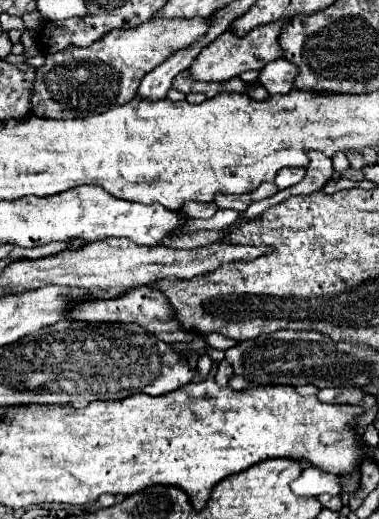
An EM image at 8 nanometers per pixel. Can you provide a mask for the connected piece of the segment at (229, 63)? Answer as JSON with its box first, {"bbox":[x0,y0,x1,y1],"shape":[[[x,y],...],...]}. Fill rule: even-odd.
{"bbox":[189,19,289,81],"shape":[[[281,19],[281,21],[267,23],[267,25],[259,25],[243,37],[239,37],[231,31],[221,33],[221,37],[217,37],[213,43],[209,43],[199,53],[199,57],[193,61],[193,65],[189,67],[191,77],[197,79],[197,81],[229,81],[231,77],[237,77],[245,71],[263,69],[269,61],[275,61],[275,59],[283,57],[283,49],[279,45],[279,35],[281,35],[281,29],[287,21],[289,19]]]}

